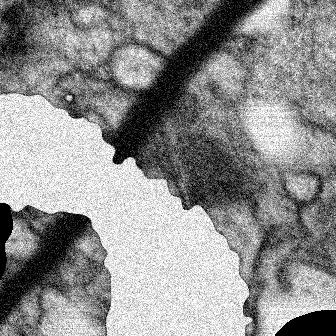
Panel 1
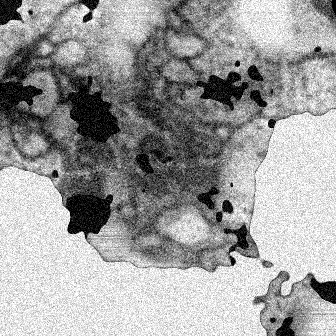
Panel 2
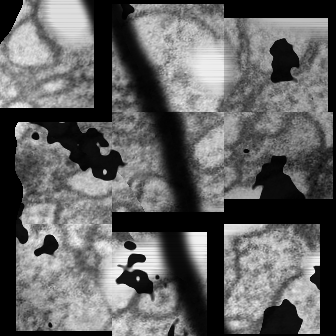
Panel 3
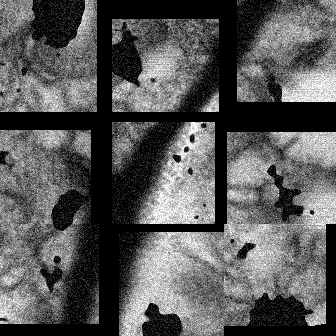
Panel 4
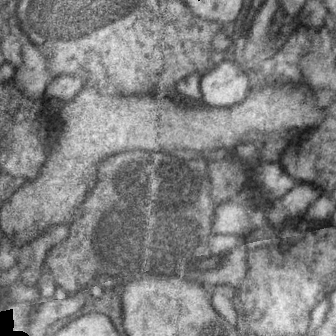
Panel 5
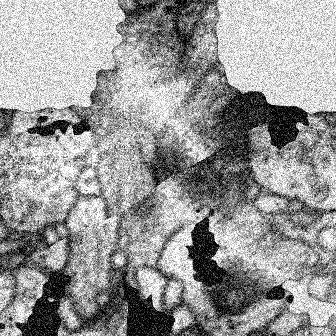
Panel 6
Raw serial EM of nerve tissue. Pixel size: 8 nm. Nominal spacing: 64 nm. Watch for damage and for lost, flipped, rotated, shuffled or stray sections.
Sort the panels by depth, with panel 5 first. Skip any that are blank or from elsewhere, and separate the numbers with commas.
5, 4, 6, 1, 3, 2

